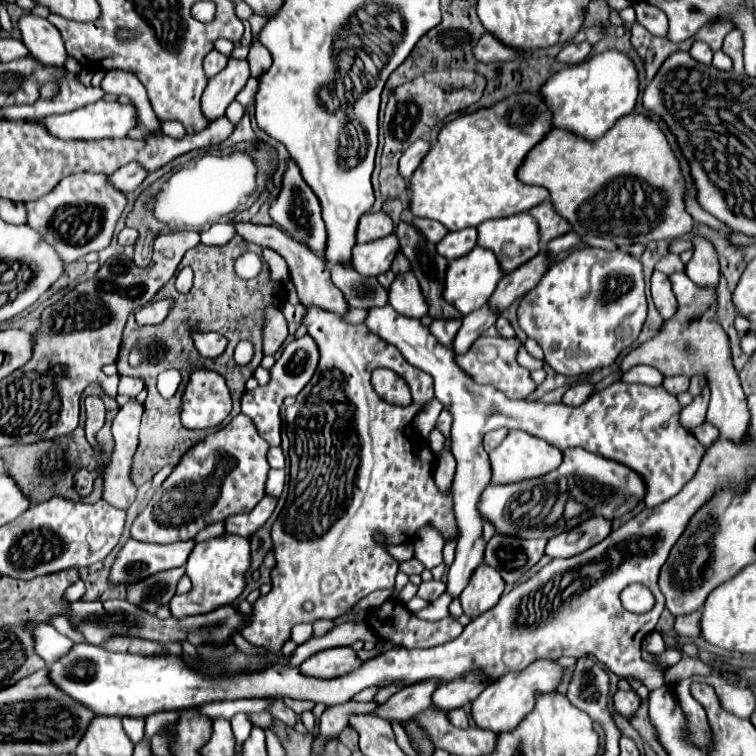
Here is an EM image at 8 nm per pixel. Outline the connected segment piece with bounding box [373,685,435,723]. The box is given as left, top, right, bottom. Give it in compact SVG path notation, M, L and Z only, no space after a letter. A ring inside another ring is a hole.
M411 685L411 689L401 689L391 695L387 703L379 705L373 715L403 723L419 713L419 709L427 709L427 695L431 695L431 689L435 689L435 685Z

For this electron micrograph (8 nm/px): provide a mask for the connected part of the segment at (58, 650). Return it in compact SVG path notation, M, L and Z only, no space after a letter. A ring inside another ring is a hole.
M33 625L31 633L35 637L35 649L47 665L65 657L75 645L69 637L61 635L53 625Z

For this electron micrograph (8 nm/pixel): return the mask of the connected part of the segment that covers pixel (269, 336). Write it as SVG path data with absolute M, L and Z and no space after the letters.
M275 307L265 309L267 323L263 329L263 353L265 355L275 355L287 339L287 321L281 311Z

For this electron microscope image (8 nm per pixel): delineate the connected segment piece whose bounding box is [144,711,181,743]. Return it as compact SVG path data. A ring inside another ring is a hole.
M161 711L158 713L153 713L147 717L147 727L145 727L145 740L148 743L151 742L151 738L159 729L167 727L167 725L173 725L175 719L179 719L179 711Z

